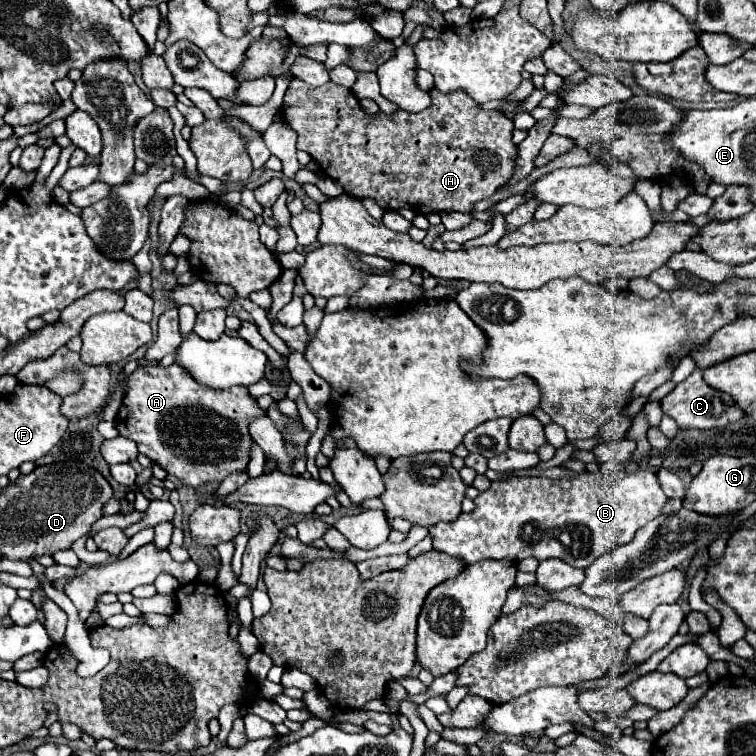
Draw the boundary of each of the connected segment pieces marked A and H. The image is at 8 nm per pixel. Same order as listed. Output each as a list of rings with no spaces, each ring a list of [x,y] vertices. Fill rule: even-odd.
[[[178,363],[170,365],[170,367],[150,367],[150,365],[140,365],[130,377],[128,377],[128,391],[124,395],[124,403],[118,411],[118,417],[116,417],[116,429],[120,435],[124,437],[130,437],[136,445],[138,445],[138,451],[146,457],[150,457],[154,463],[158,463],[160,467],[164,467],[170,475],[178,477],[182,483],[188,483],[192,487],[200,487],[204,483],[210,483],[210,481],[222,481],[224,477],[228,477],[230,473],[236,473],[240,469],[246,469],[248,461],[250,461],[250,443],[252,443],[252,437],[248,433],[248,421],[252,417],[258,417],[258,413],[264,413],[262,409],[258,409],[258,403],[248,395],[248,389],[246,387],[228,387],[228,389],[212,389],[212,387],[204,387],[200,383],[194,381],[194,377],[184,369],[180,367]]]
[[[294,79],[286,91],[282,105],[284,123],[298,133],[298,149],[312,155],[312,159],[324,169],[326,177],[344,187],[344,193],[356,199],[372,197],[382,209],[418,209],[418,213],[442,213],[460,211],[470,213],[474,203],[486,199],[496,189],[512,179],[516,167],[518,147],[512,143],[514,123],[500,111],[484,111],[466,93],[436,93],[430,89],[432,105],[422,113],[406,113],[398,109],[392,115],[378,113],[368,115],[360,107],[358,99],[348,89],[326,83],[322,87],[310,87]]]

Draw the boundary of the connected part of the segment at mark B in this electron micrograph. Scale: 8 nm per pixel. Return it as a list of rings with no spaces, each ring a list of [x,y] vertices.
[[[606,461],[596,473],[582,471],[580,477],[572,479],[510,477],[506,481],[492,481],[490,489],[474,499],[476,509],[472,513],[462,513],[452,523],[432,525],[430,535],[434,537],[434,549],[452,553],[454,557],[460,557],[466,565],[478,563],[482,559],[522,561],[524,557],[536,557],[538,561],[542,561],[556,557],[566,561],[568,565],[584,569],[592,565],[592,561],[596,561],[600,555],[632,541],[634,533],[642,525],[660,515],[666,501],[668,497],[664,495],[656,473],[652,473],[646,465],[630,473],[620,461]]]

